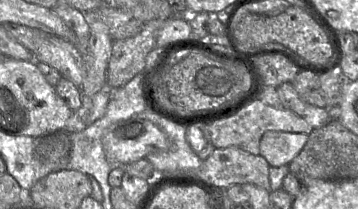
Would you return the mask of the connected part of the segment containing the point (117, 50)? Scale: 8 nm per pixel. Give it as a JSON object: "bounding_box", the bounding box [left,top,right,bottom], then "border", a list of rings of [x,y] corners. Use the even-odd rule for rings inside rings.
{"bounding_box":[106,20,166,88],"border":[[[151,20],[135,36],[113,42],[106,78],[110,88],[122,87],[145,71],[146,57],[156,47],[157,34],[166,21]]]}

